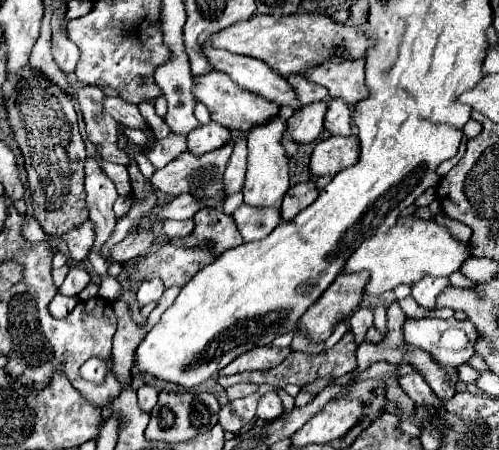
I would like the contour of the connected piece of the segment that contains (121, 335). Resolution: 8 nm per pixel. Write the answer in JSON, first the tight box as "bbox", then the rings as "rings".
{"bbox":[112,300,150,387],"rings":[[[121,300],[112,304],[117,317],[117,330],[113,338],[112,373],[122,383],[122,387],[132,385],[132,365],[134,365],[134,349],[150,331],[148,325],[140,327],[132,320],[129,306]]]}

